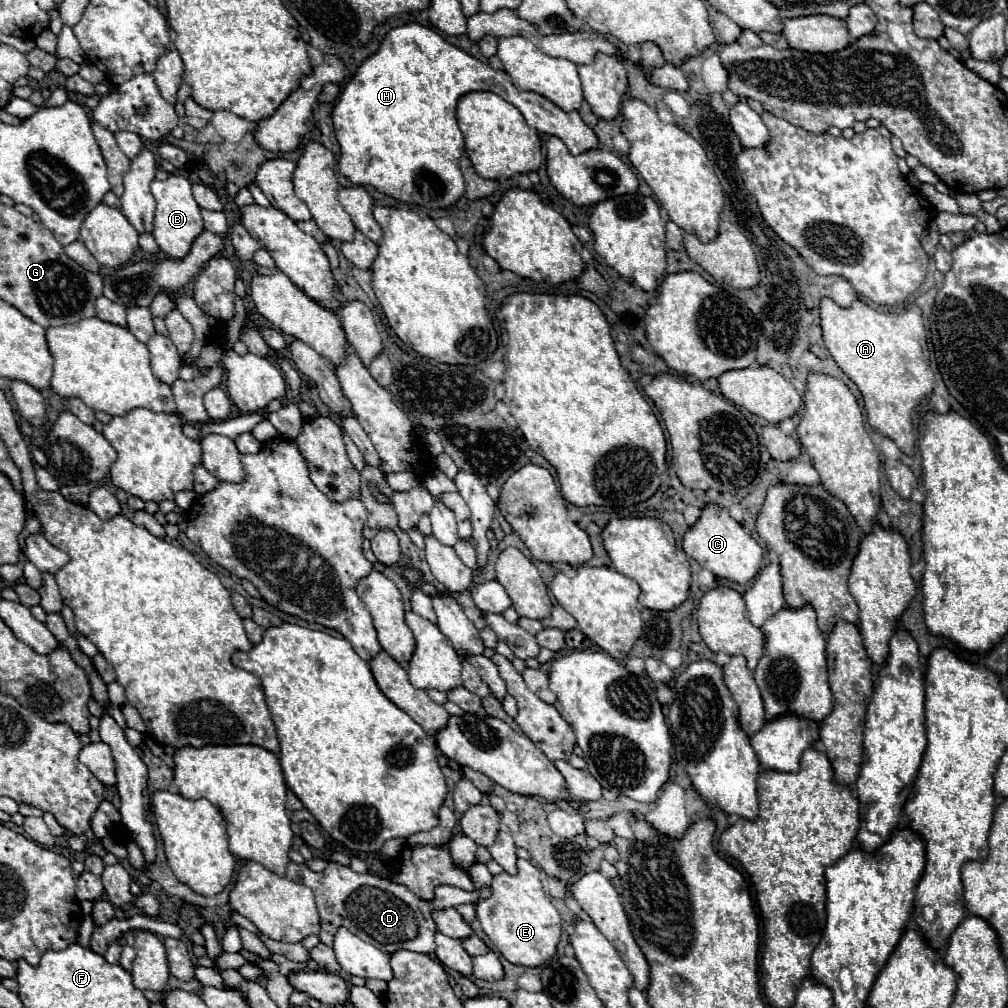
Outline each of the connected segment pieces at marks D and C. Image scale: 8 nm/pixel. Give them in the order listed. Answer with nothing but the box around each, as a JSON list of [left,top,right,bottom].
[[286,863,492,953],[684,503,764,583]]

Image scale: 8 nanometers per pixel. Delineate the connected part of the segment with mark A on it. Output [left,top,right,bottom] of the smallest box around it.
[820,297,934,455]

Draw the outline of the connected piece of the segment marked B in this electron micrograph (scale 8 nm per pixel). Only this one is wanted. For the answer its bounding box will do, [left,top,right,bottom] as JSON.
[152,175,204,259]

